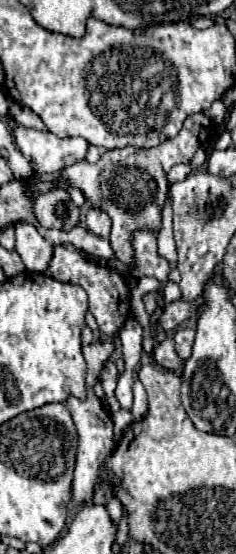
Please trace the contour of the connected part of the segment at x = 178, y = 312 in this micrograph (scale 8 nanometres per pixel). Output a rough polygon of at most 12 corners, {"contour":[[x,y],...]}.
{"contour":[[203,297],[193,303],[173,301],[165,307],[159,323],[163,331],[175,331],[193,317]]}

